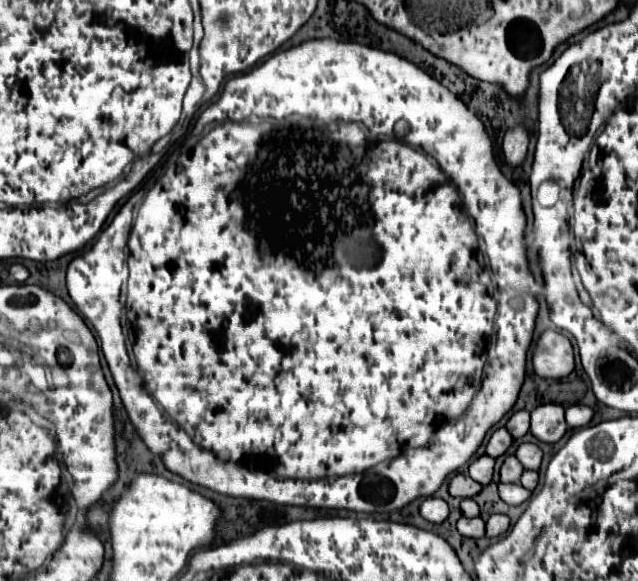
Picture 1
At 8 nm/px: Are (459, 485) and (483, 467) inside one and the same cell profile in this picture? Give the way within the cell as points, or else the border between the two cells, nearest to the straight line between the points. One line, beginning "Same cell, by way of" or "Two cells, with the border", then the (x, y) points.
Two cells, with the border (465, 471), (466, 474), (468, 474), (469, 477), (471, 477), (471, 479), (474, 479), (475, 481), (477, 481), (477, 483), (480, 483), (482, 486)

